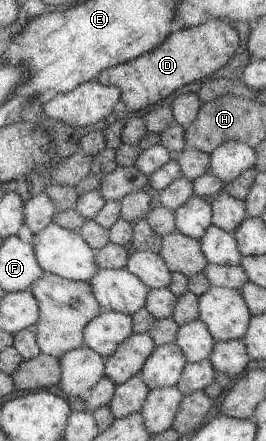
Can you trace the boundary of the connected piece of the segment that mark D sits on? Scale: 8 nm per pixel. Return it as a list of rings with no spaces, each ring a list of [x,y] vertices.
[[[214,18],[189,28],[174,28],[150,51],[140,54],[124,63],[104,68],[96,77],[103,86],[116,86],[120,90],[119,102],[126,112],[140,113],[144,107],[159,103],[160,99],[170,95],[179,87],[192,81],[210,77],[222,67],[236,49],[238,35],[231,22]]]

